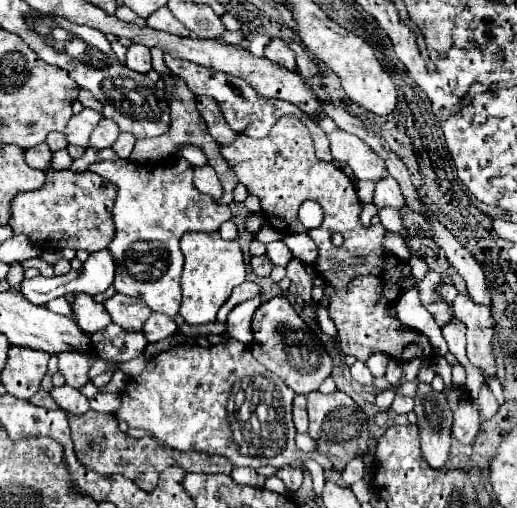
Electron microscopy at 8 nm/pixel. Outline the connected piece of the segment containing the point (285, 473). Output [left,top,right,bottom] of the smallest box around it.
[276,466,302,492]

